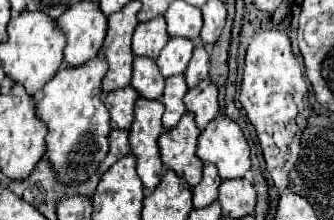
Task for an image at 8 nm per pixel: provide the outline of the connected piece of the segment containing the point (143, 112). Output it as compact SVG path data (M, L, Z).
M138 98L134 106L134 124L130 128L130 148L136 158L136 172L142 180L144 190L154 190L164 176L158 138L164 132L162 128L162 102Z

